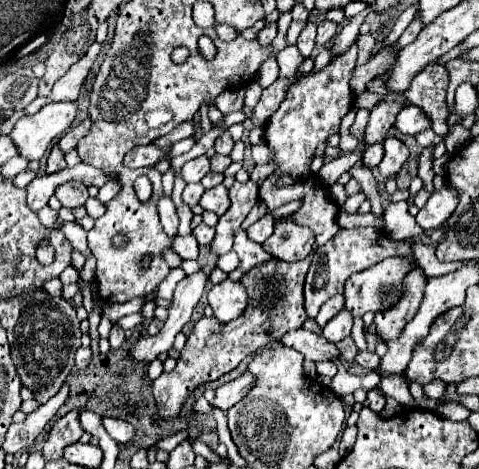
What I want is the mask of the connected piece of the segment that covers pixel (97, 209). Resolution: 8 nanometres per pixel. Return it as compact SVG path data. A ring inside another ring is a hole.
M90 197L90 199L84 203L84 207L86 207L86 211L88 211L88 215L90 215L92 219L102 217L102 215L104 215L104 211L106 211L106 205L104 205L104 203L100 203L100 201L98 201L98 199L94 199L94 197Z

